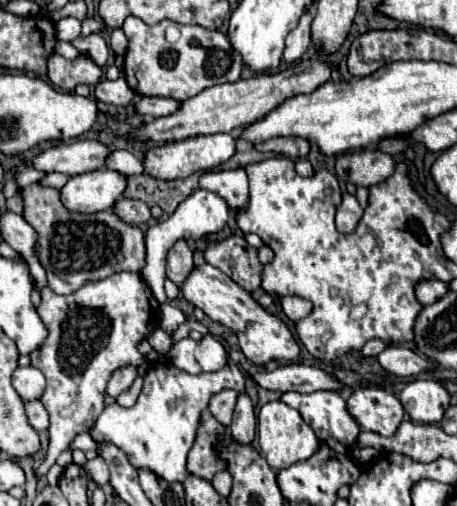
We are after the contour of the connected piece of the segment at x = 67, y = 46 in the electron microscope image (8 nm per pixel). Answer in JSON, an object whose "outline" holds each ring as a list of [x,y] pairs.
{"outline":[[[57,40],[55,52],[61,54],[61,56],[65,56],[67,60],[73,60],[73,56],[81,56],[81,52],[71,42],[61,42],[61,40]]]}

